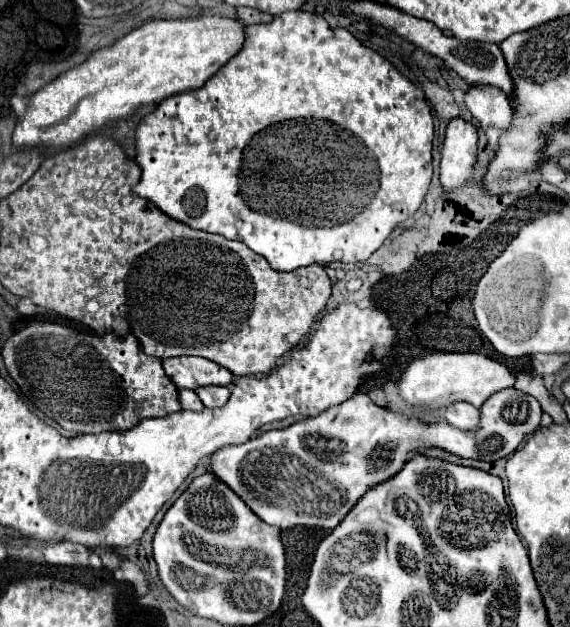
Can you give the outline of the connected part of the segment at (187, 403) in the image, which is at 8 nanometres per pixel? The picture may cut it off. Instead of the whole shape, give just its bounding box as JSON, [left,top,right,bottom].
[179,389,203,411]

